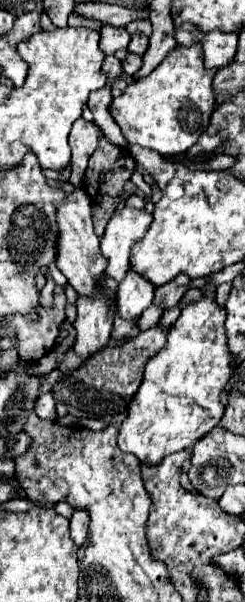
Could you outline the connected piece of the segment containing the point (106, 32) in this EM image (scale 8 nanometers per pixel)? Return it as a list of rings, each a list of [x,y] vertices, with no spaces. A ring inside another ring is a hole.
[[[104,25],[102,27],[102,37],[100,37],[100,49],[106,55],[114,55],[120,49],[126,49],[130,43],[130,33],[124,27],[110,27]]]

